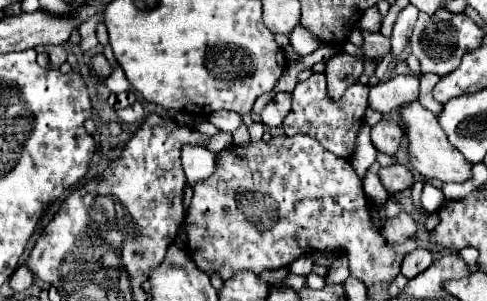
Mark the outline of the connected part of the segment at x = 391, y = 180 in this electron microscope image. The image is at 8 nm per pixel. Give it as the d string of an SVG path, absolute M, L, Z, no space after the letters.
M393 165L393 167L381 167L379 177L389 191L389 195L395 195L403 189L409 189L413 185L413 169L409 165Z

